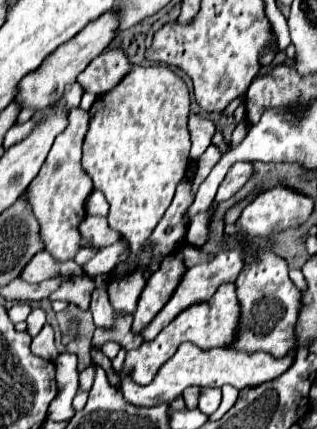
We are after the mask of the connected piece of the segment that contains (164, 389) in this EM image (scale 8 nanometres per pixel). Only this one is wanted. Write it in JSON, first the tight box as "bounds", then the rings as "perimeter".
{"bounds":[121,343,295,407],"perimeter":[[[183,343],[179,345],[177,353],[159,369],[155,375],[153,383],[141,387],[133,383],[130,378],[123,377],[121,391],[123,397],[133,403],[133,405],[143,405],[143,407],[153,407],[157,403],[171,403],[175,397],[179,397],[187,387],[223,387],[231,385],[239,391],[245,387],[259,387],[261,383],[269,383],[277,379],[277,375],[283,375],[287,367],[291,367],[295,359],[295,353],[287,353],[283,357],[273,357],[263,351],[247,353],[239,351],[235,347],[213,347],[213,349],[201,349],[193,343]]]}

